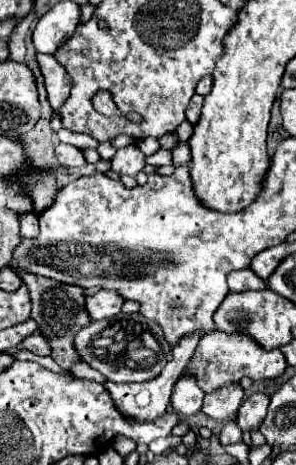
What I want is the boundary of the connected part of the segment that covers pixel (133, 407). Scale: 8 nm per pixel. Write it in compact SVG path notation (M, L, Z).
M192 332L190 336L182 336L180 342L174 344L174 348L172 348L172 354L174 354L172 362L168 362L166 368L162 370L160 378L156 378L156 380L152 380L152 382L144 382L144 384L124 384L124 386L118 386L118 384L114 384L114 382L106 382L106 390L110 392L110 396L112 396L114 404L116 404L116 408L120 410L120 414L122 414L124 418L130 418L132 424L134 424L134 422L138 422L138 424L142 424L142 422L152 422L154 418L162 416L162 414L168 410L168 406L170 406L172 388L174 388L176 380L180 378L180 374L184 372L186 364L190 362L198 340L200 340L200 334L198 334L198 332Z

